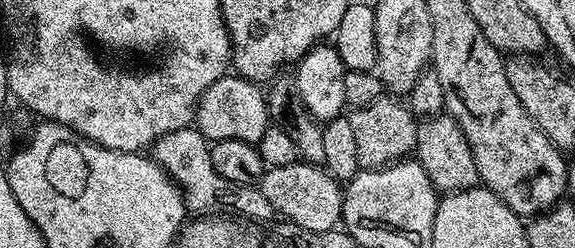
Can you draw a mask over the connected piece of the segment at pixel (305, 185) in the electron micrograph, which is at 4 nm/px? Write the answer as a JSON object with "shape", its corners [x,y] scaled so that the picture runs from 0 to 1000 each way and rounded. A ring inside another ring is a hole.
{"shape":[[[515,653],[496,669],[463,673],[450,730],[457,798],[471,815],[483,875],[543,935],[577,935],[593,903],[597,758],[577,702],[550,661]]]}

